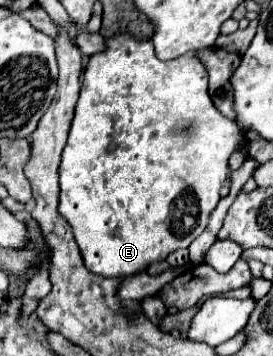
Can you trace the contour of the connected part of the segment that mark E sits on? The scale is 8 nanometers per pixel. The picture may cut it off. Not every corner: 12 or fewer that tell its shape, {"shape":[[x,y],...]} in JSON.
{"shape":[[196,54],[90,58],[60,206],[90,272],[188,248],[240,148]]}

